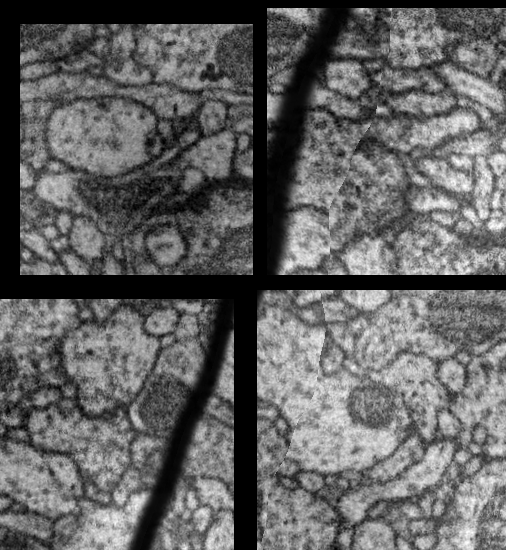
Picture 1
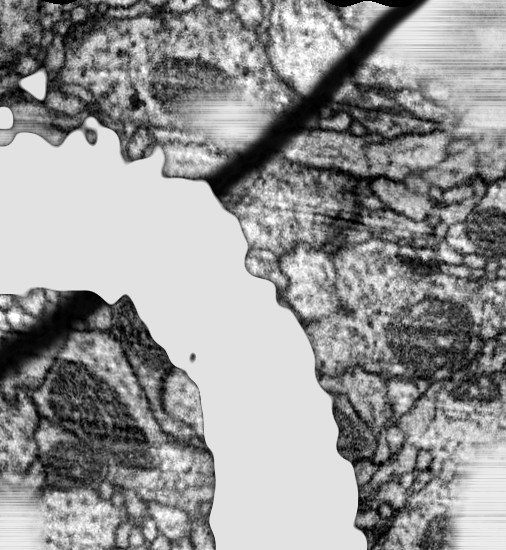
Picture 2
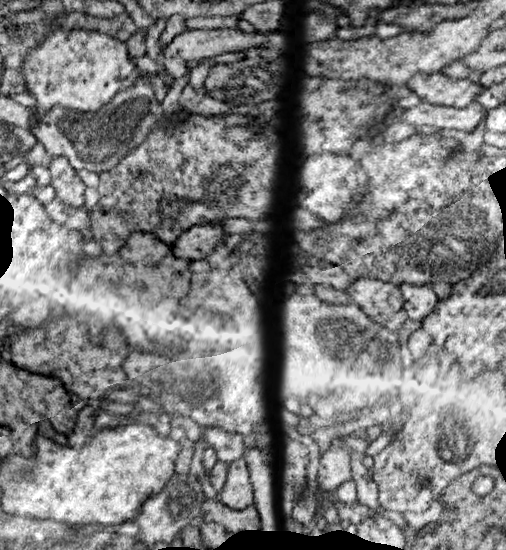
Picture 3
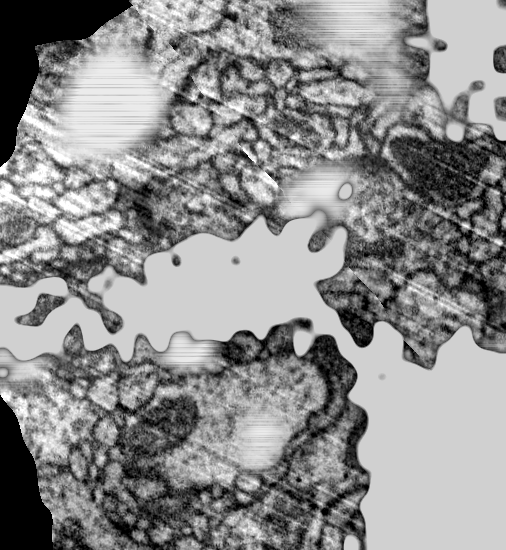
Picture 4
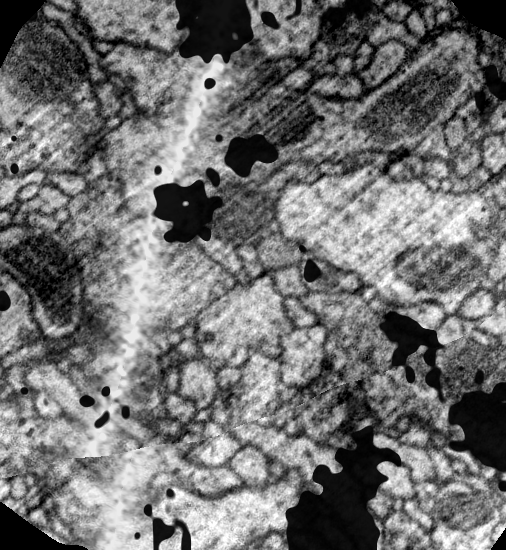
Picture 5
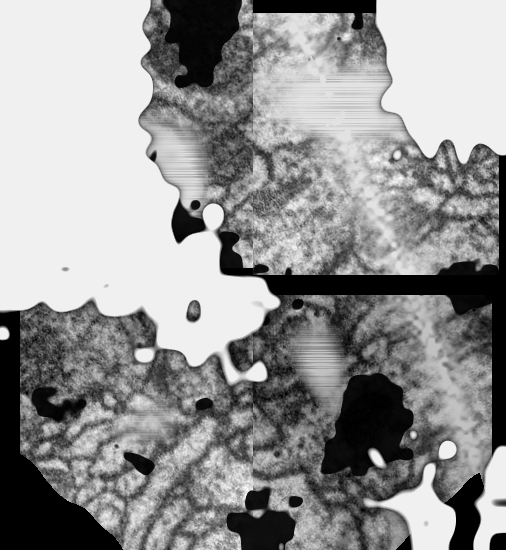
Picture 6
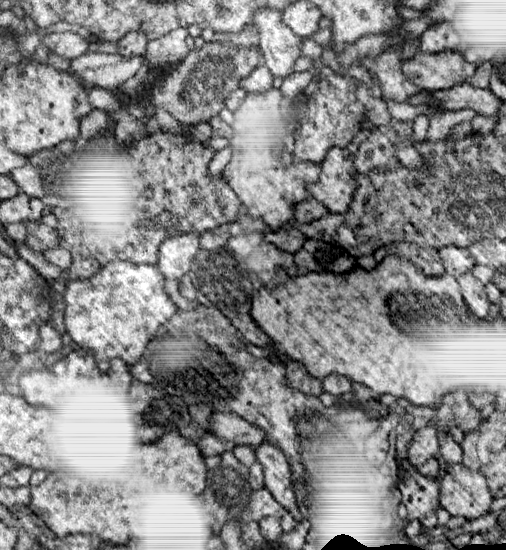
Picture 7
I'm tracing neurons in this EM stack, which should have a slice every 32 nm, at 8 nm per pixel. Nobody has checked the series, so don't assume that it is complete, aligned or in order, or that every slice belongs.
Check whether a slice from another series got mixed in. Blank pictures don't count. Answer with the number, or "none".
none

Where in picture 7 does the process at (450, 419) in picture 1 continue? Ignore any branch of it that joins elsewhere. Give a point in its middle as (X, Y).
(472, 291)

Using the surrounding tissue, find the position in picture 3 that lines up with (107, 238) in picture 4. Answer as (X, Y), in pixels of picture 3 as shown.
(431, 130)

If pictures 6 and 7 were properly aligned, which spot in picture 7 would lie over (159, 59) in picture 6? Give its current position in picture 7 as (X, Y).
(234, 389)

